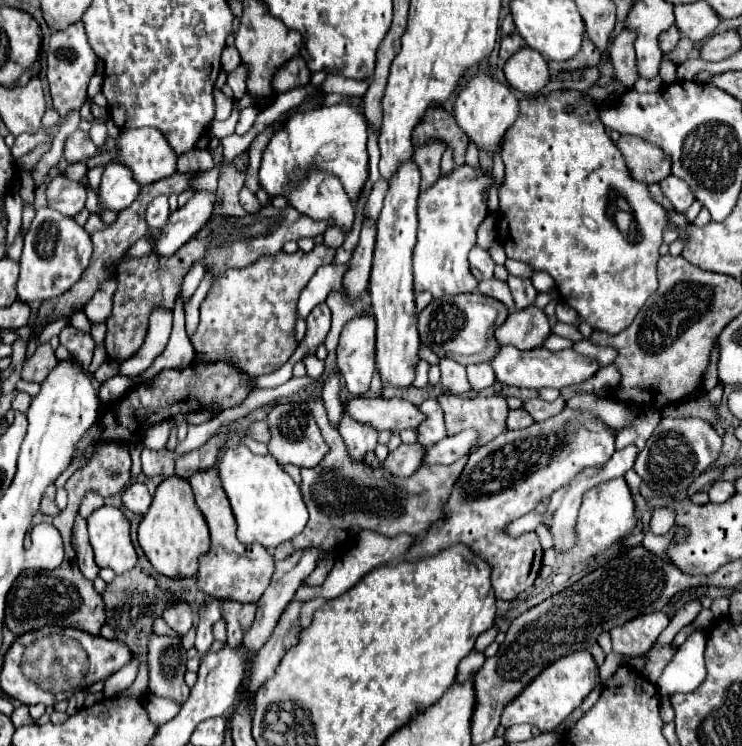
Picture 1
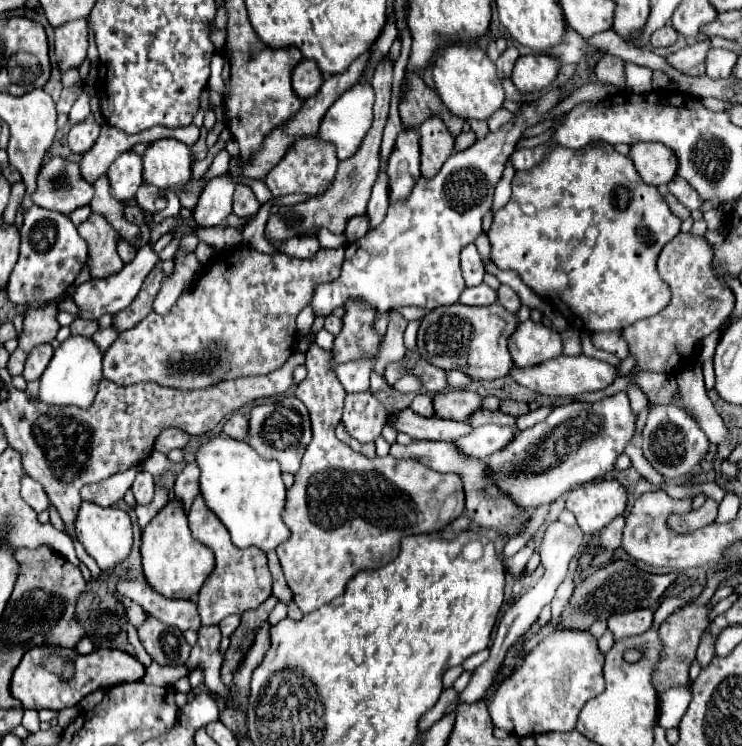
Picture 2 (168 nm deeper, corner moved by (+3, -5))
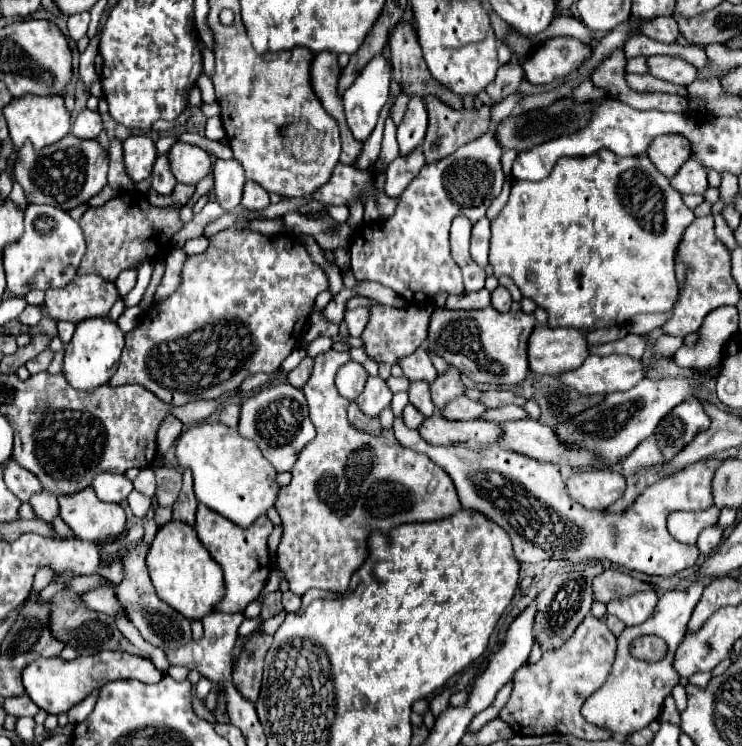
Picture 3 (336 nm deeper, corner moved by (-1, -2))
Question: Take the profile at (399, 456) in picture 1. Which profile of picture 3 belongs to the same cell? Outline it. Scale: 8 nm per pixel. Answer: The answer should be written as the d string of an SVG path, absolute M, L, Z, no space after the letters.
M394 418L394 432L402 446L412 448L414 452L426 454L434 464L444 468L460 496L460 502L464 508L478 510L486 514L490 520L494 520L500 528L504 528L510 534L516 558L528 564L536 564L542 560L570 560L572 564L578 564L582 560L608 560L612 564L624 566L628 570L636 570L648 576L674 576L682 572L684 568L690 568L696 564L698 552L692 552L692 548L682 546L680 542L674 542L674 538L667 529L667 518L674 510L706 510L714 504L712 500L712 478L718 468L718 458L706 458L700 460L686 470L680 470L678 474L670 478L662 478L656 484L644 488L636 500L624 508L622 512L602 512L602 510L586 510L578 502L574 502L568 492L566 484L560 476L560 468L548 462L538 462L534 458L528 458L524 454L512 452L508 448L502 448L500 444L488 446L482 452L466 450L464 446L430 446L418 430L408 428L400 418Z

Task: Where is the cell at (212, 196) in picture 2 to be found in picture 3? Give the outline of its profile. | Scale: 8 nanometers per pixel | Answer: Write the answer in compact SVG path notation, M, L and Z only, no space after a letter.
M216 160L214 164L214 194L220 206L230 212L236 208L242 200L242 188L244 188L246 176L244 168L238 160Z

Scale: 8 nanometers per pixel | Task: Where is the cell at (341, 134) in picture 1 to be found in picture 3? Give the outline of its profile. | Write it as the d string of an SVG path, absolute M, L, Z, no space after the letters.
M384 54L374 56L358 74L358 78L354 80L354 84L344 92L344 110L346 110L346 118L348 118L348 126L354 134L354 138L358 138L360 142L364 142L378 120L378 114L382 110L382 106L388 100L388 92L390 92L390 80L392 80L392 64L386 60Z

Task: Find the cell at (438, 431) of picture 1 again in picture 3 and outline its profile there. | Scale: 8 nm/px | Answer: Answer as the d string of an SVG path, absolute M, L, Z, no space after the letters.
M410 382L408 388L408 396L410 402L424 414L424 416L432 416L434 414L434 402L430 398L430 390L426 382Z

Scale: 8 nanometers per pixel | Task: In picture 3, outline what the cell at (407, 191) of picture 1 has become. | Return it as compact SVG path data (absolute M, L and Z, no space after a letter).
M410 98L404 120L398 126L398 144L400 144L400 154L408 154L416 146L422 144L428 128L428 114L422 98Z

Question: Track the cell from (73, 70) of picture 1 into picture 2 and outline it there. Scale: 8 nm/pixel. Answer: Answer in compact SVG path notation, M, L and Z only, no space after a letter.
M86 19L70 21L54 31L54 55L58 61L60 73L68 69L78 69L88 51L88 25Z

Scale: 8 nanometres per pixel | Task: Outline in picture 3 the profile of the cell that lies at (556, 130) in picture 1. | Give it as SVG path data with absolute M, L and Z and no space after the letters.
M600 150L598 154L592 154L590 158L560 158L558 166L554 166L550 178L544 178L542 182L514 182L508 204L504 210L490 222L492 238L490 238L490 264L494 268L494 276L510 276L516 286L520 288L524 298L534 300L538 306L542 306L548 314L548 326L570 326L584 332L592 332L604 326L616 326L628 322L636 314L646 312L668 312L678 296L678 284L674 276L674 254L682 240L684 230L694 222L696 216L692 216L692 210L686 208L682 202L682 194L676 192L670 186L670 180L656 170L656 166L650 162L648 156L636 156L636 158L618 158L616 154L610 154L608 150Z

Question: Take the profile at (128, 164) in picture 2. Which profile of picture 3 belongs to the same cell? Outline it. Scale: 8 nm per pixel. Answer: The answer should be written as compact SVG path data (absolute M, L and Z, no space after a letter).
M134 134L124 140L124 162L126 172L134 182L146 180L156 162L156 146L150 136Z

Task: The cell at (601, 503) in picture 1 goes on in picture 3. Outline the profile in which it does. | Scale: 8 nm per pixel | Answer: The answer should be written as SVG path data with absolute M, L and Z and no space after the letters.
M580 470L566 480L568 494L588 510L606 510L626 490L626 480L616 470Z

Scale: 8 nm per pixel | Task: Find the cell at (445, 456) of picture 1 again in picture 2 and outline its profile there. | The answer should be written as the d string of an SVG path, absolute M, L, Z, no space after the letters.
M482 425L482 427L472 429L472 433L456 439L454 445L464 457L486 461L486 457L502 449L502 445L506 445L506 441L514 437L514 433L516 429L506 429L500 425Z

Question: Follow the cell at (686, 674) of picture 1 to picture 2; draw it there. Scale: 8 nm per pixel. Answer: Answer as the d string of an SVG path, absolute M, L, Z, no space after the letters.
M692 681L660 693L660 717L658 717L660 727L670 729L678 725L678 721L682 719L682 713L686 711L692 699L690 693L692 693Z

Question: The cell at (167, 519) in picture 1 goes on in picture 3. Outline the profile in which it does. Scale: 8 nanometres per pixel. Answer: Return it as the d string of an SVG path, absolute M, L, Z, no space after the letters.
M176 520L160 526L150 544L146 564L158 596L188 620L202 620L214 612L214 606L224 598L222 568L206 554L192 526Z

